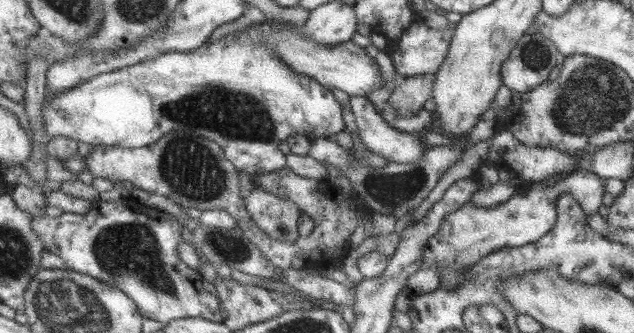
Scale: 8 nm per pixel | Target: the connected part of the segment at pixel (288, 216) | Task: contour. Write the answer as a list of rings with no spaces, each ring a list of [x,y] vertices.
[[[258,185],[249,195],[246,196],[247,209],[254,222],[278,241],[297,242],[300,238],[298,222],[302,218],[302,210],[296,202],[267,192]]]

